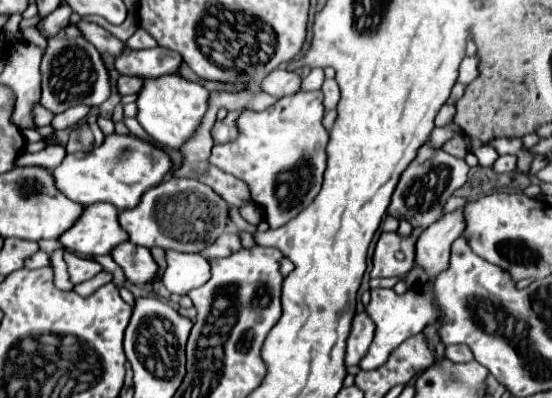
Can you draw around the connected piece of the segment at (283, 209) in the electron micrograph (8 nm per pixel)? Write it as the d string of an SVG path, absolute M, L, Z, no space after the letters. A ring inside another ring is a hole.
M320 89L300 91L300 93L278 99L274 105L270 105L264 111L246 111L240 115L240 121L238 121L238 129L240 129L238 139L226 145L212 147L208 161L220 171L230 173L248 183L252 201L264 209L270 229L286 225L302 209L306 209L322 189L322 175L326 171L326 145L330 141L328 131L322 125L322 119L326 115L326 107L322 101L324 101L324 95Z

